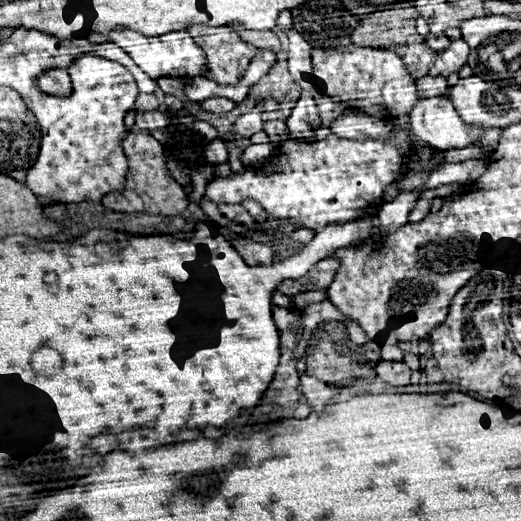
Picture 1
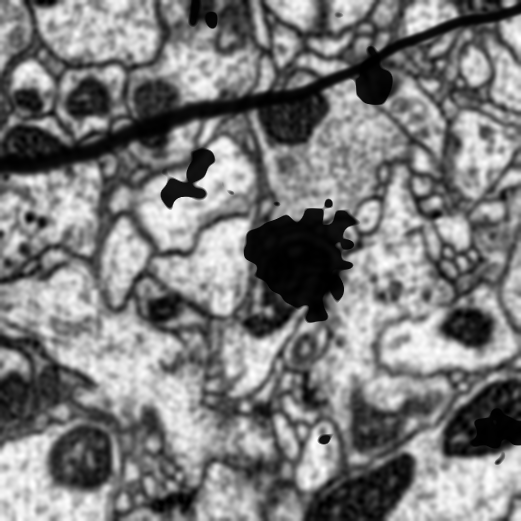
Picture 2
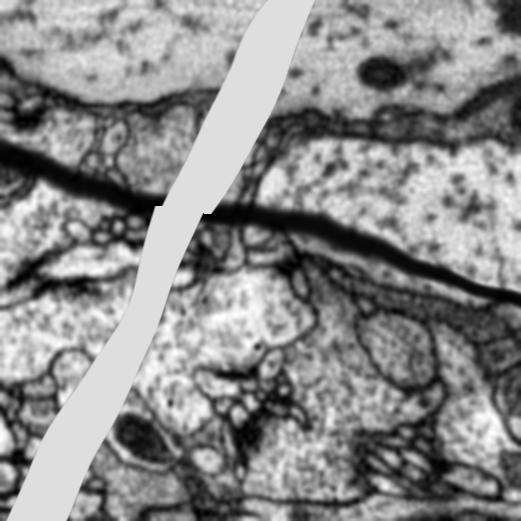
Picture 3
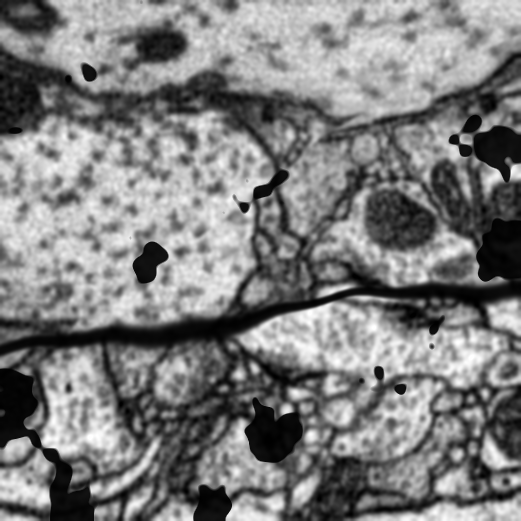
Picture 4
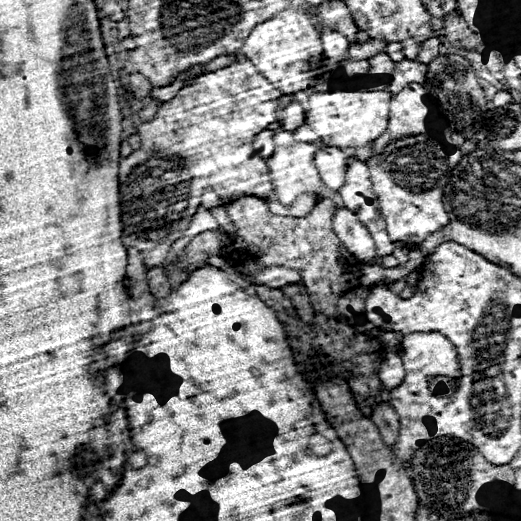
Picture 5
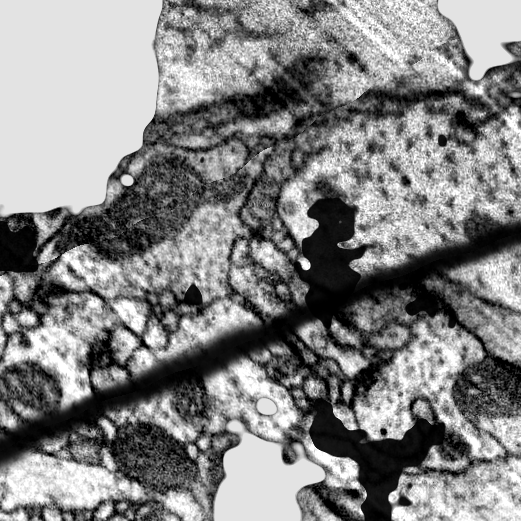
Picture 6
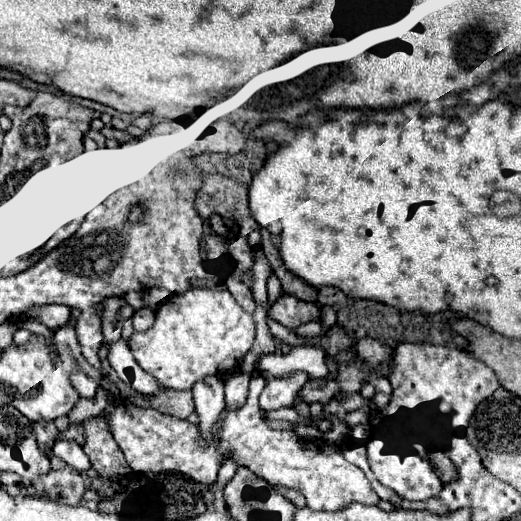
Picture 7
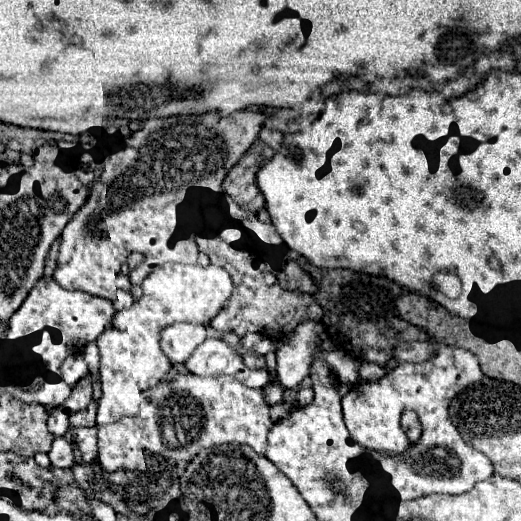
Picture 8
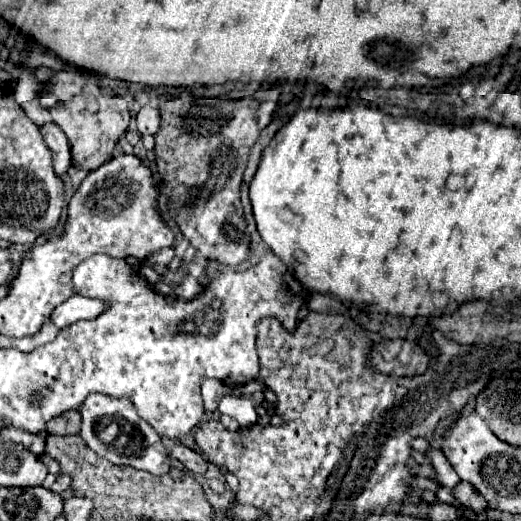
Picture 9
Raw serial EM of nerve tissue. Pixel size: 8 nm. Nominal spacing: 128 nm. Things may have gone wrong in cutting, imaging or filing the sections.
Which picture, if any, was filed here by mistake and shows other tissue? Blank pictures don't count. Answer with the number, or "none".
2

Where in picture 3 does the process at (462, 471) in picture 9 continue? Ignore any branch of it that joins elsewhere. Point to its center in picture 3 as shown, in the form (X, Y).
(471, 432)

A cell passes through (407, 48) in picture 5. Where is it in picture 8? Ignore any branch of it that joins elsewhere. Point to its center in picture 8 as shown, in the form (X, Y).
(61, 455)

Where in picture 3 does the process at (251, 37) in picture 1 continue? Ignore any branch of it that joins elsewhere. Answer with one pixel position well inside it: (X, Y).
(209, 460)

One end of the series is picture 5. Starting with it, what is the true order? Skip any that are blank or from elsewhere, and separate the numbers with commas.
5, 8, 6, 7, 1, 4, 3, 9

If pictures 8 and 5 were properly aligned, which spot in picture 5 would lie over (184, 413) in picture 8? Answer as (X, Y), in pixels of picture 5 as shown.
(414, 168)

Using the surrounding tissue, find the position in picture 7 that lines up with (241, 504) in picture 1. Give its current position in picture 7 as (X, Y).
(306, 25)

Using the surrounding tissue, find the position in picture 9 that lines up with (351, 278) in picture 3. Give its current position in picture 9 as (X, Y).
(346, 306)

